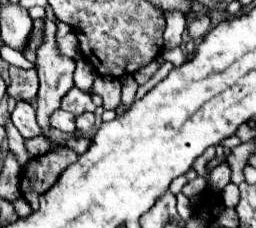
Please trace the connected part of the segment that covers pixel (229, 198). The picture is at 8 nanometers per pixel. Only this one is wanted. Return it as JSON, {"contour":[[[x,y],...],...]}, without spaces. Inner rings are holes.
{"contour":[[[228,183],[222,191],[222,203],[224,207],[236,207],[240,201],[240,195],[238,195],[238,187],[234,183]]]}

